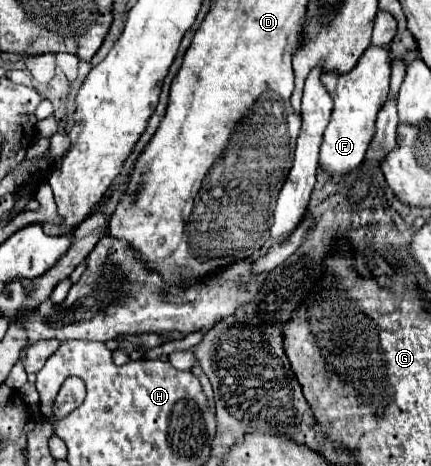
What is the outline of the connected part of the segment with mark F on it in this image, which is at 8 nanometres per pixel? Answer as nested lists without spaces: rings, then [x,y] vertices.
[[[368,47],[358,59],[356,67],[346,75],[322,75],[322,83],[334,101],[332,117],[324,133],[320,149],[320,167],[330,177],[344,177],[360,167],[366,157],[370,139],[374,135],[374,119],[386,103],[388,81],[390,81],[390,59],[388,47]]]

